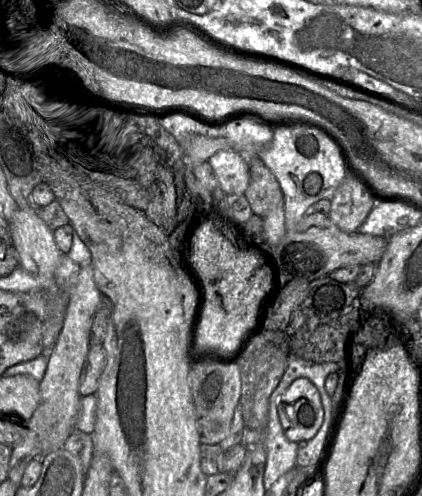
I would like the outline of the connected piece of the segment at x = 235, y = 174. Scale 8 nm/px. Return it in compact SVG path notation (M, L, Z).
M233 149L221 150L210 159L210 165L225 195L243 195L250 184L248 157Z

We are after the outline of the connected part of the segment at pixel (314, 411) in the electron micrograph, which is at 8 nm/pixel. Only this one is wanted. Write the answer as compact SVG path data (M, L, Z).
M307 378L289 386L277 400L277 411L285 436L297 444L312 439L324 421L320 393Z

